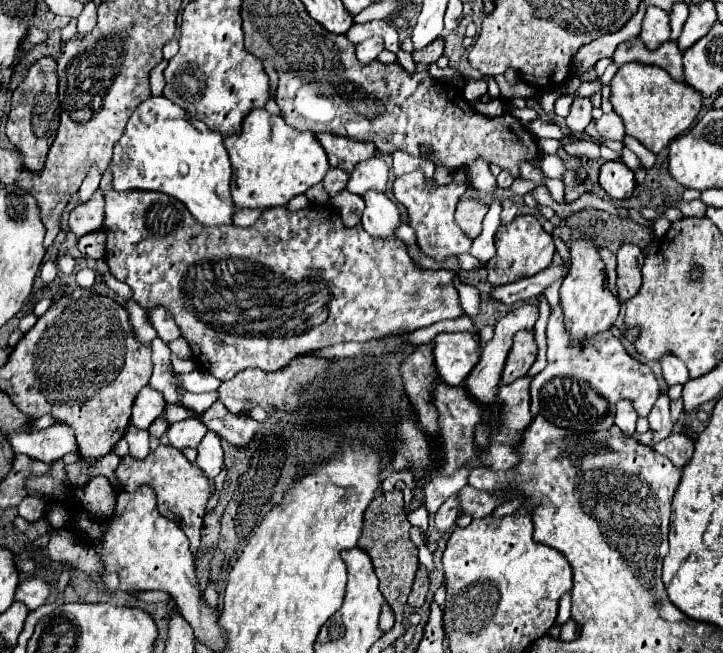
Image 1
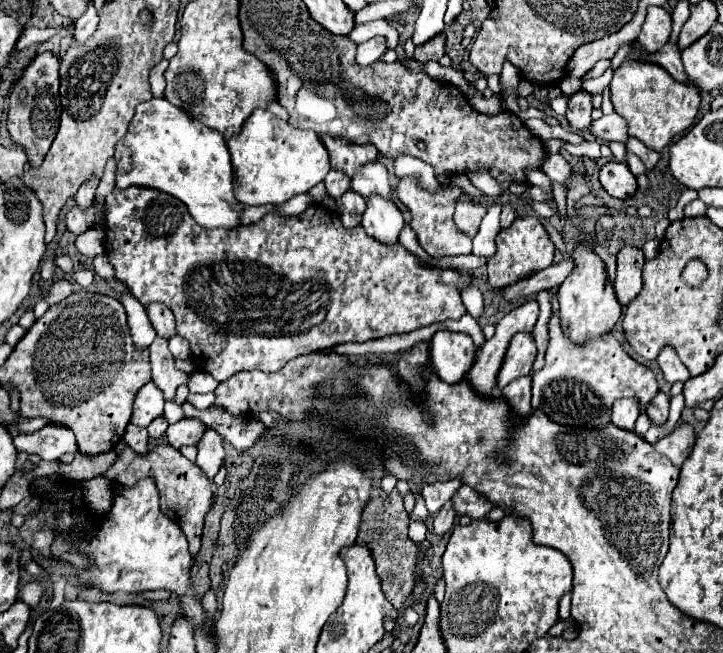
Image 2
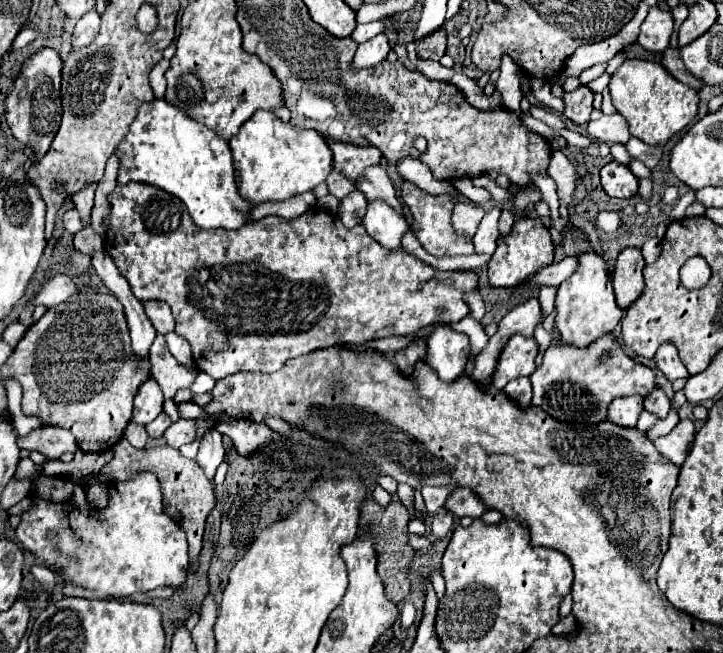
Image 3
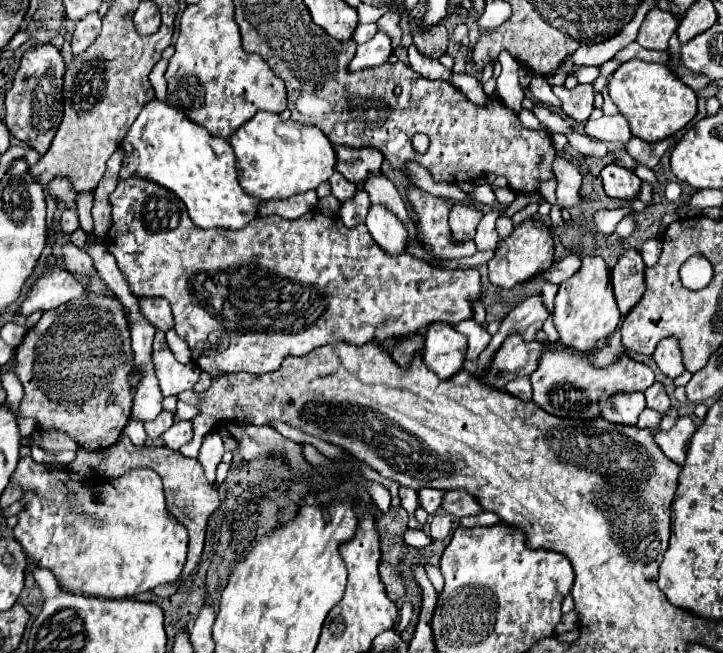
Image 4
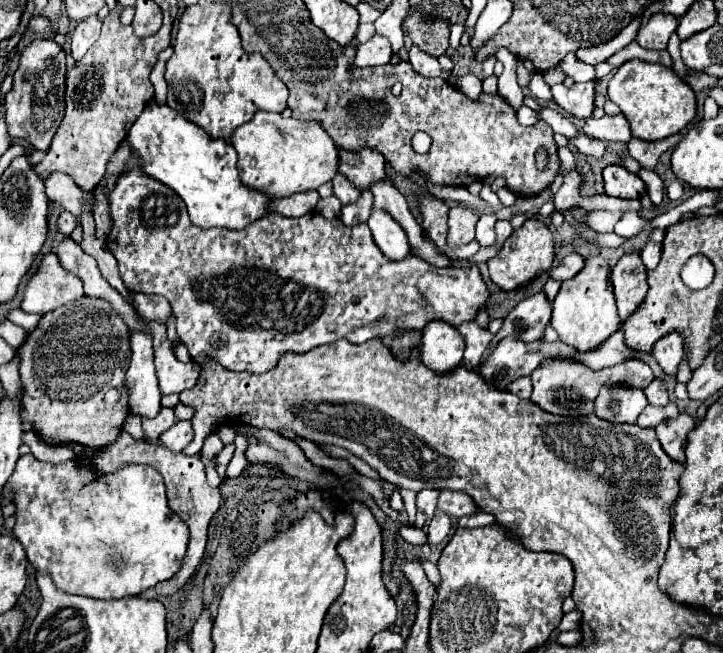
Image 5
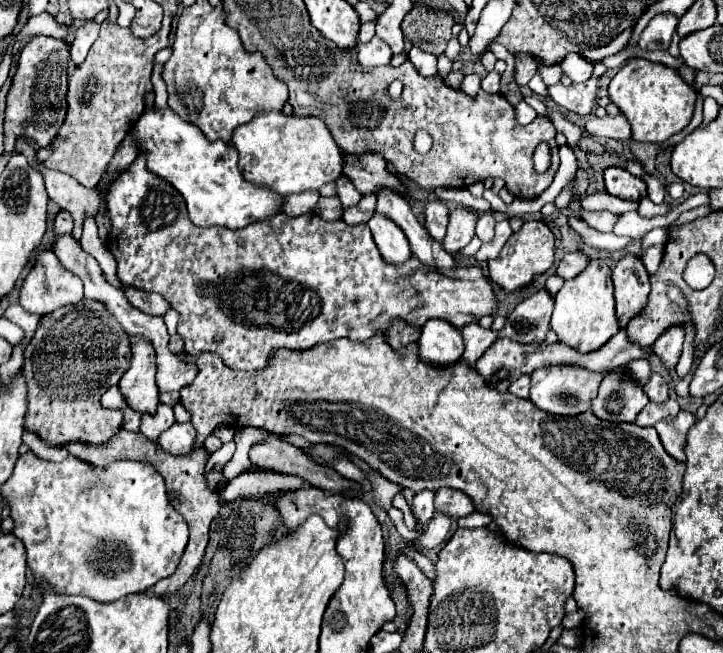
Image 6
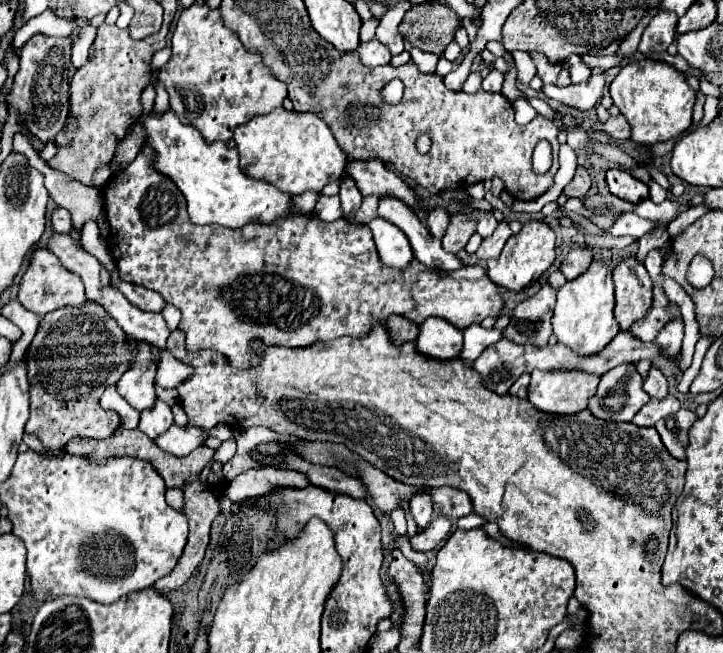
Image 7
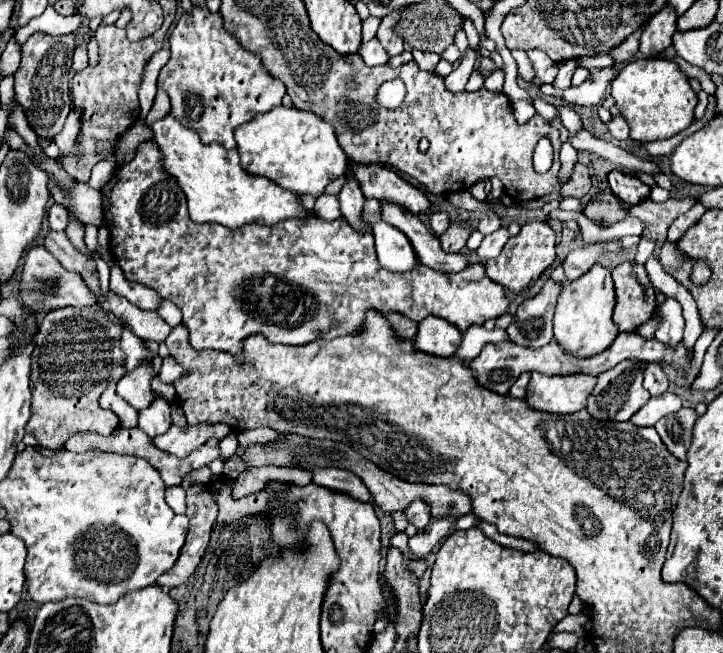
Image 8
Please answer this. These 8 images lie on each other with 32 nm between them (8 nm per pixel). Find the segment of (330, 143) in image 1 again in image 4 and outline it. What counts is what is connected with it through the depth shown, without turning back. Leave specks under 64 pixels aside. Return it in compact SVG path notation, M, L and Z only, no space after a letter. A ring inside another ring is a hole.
M334 146L336 150L336 170L352 180L356 186L366 180L368 172L382 166L382 156L376 148L350 148L350 146Z

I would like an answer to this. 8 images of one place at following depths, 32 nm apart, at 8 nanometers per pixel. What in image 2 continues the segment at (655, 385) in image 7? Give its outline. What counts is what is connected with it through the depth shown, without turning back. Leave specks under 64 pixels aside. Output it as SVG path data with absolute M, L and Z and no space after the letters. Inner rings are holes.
M658 392L656 400L652 400L652 404L648 406L648 418L652 422L652 426L662 426L668 420L668 402L670 398L664 392Z

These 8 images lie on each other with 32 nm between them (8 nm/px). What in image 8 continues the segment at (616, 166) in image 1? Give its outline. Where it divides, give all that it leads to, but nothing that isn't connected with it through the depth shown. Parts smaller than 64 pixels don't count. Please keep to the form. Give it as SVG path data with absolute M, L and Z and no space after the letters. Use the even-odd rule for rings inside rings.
M612 170L608 174L608 186L616 196L628 204L640 204L650 196L650 188L642 184L634 174Z

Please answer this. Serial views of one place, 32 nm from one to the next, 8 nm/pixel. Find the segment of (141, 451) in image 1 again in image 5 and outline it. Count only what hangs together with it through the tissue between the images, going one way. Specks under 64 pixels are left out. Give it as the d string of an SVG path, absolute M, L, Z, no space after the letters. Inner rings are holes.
M130 414L130 416L126 418L124 428L128 428L128 434L132 434L132 438L138 438L138 440L146 438L146 436L144 436L144 430L142 430L142 420L140 420L138 416L132 416L132 414Z

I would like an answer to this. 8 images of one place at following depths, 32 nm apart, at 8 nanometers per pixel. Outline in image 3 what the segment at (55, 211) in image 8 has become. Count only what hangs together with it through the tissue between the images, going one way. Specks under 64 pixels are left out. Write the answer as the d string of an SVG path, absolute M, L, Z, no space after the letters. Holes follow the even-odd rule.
M68 210L68 212L64 214L64 228L66 228L70 234L76 234L76 232L80 232L80 230L84 228L84 222L82 222L78 210Z

